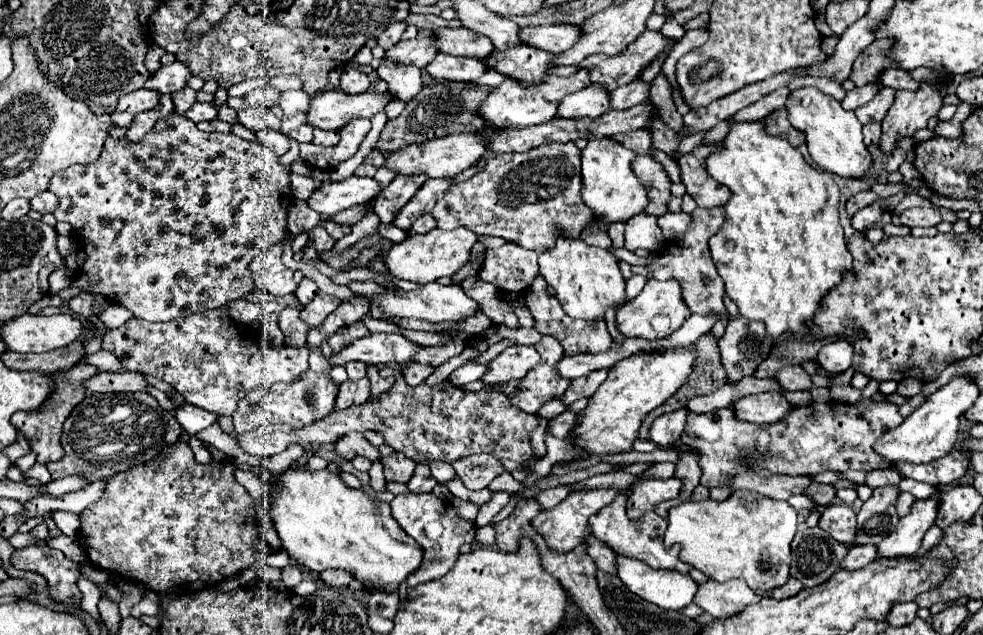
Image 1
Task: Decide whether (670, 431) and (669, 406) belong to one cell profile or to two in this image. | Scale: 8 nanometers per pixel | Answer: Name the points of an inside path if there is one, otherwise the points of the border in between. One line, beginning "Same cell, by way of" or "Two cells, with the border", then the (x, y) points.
Two cells, with the border (649, 439), (649, 428), (655, 418), (681, 408), (686, 408)

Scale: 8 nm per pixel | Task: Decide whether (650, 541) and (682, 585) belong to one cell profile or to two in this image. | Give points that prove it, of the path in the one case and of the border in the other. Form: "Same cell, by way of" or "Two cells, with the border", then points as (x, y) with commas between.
Two cells, with the border (616, 554), (643, 560), (644, 563), (647, 563), (654, 569), (677, 569), (679, 572), (688, 574)

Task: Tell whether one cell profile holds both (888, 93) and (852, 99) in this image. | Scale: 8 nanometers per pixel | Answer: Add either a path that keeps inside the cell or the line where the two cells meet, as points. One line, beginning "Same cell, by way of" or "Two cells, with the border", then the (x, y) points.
Two cells, with the border (855, 111), (857, 110), (857, 108), (860, 108), (861, 106), (867, 104), (867, 102), (873, 100), (873, 98), (879, 93), (880, 86)

